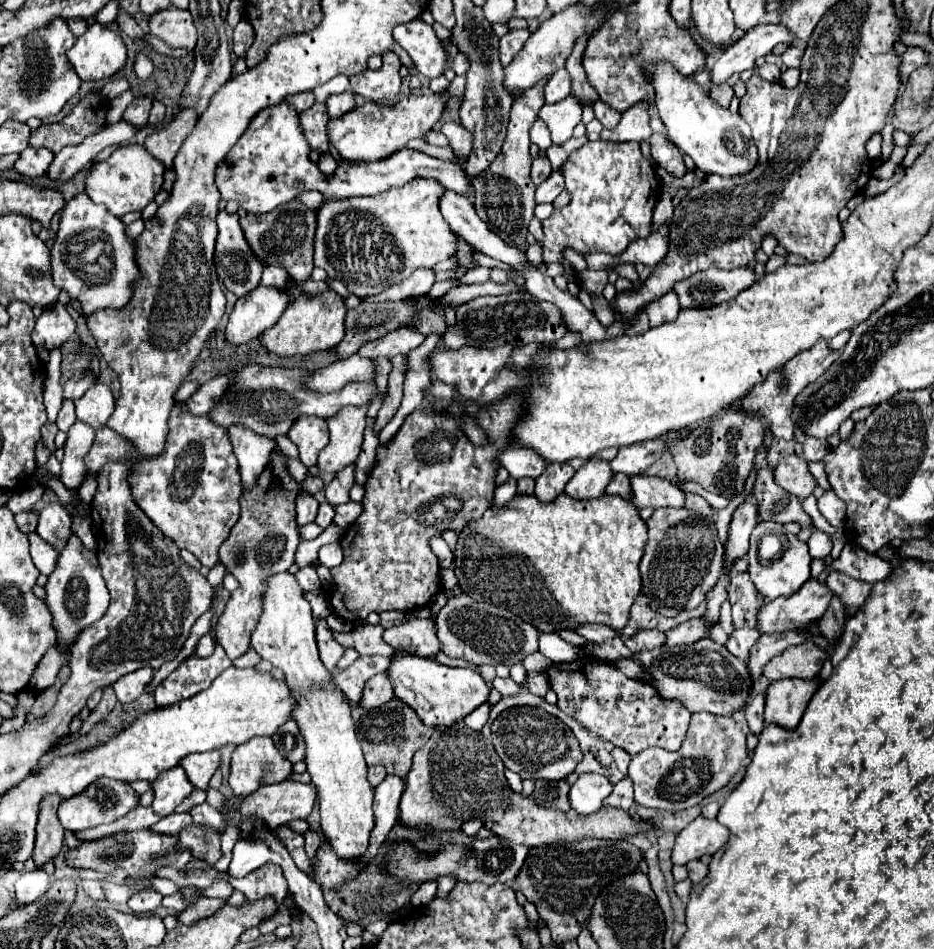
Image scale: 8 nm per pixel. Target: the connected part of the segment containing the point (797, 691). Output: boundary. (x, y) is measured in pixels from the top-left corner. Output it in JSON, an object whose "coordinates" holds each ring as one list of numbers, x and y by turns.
{"coordinates":[[782,679,770,683,766,689,766,723,794,731,804,715,808,701,818,687,818,679,806,683,802,679]]}

